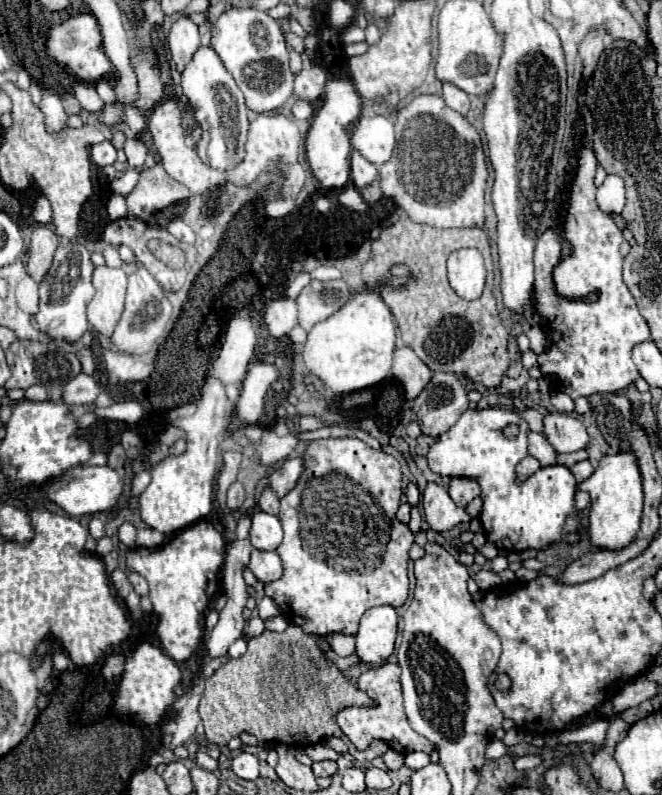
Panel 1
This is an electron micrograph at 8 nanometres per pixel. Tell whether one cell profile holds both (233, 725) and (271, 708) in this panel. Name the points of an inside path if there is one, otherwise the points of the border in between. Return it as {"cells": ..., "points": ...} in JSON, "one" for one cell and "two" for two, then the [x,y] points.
{"cells":"one","points":[[252,723]]}

